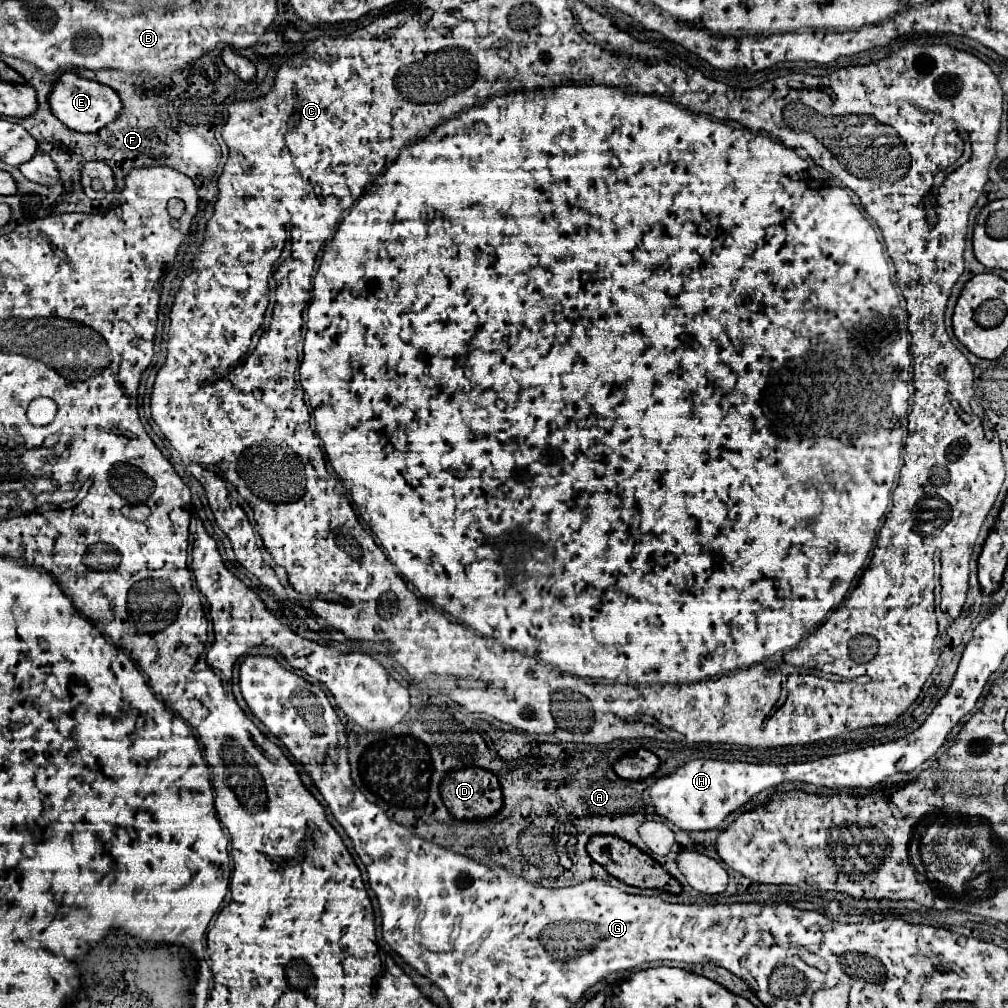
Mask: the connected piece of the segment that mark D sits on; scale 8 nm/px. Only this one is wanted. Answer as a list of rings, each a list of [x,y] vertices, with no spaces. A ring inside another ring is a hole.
[[[468,767],[468,769],[448,773],[446,779],[442,781],[440,789],[442,789],[442,801],[444,801],[446,809],[456,819],[466,819],[466,821],[468,819],[488,819],[488,817],[496,815],[500,811],[500,807],[504,805],[498,779],[490,771],[484,771],[478,767]]]

